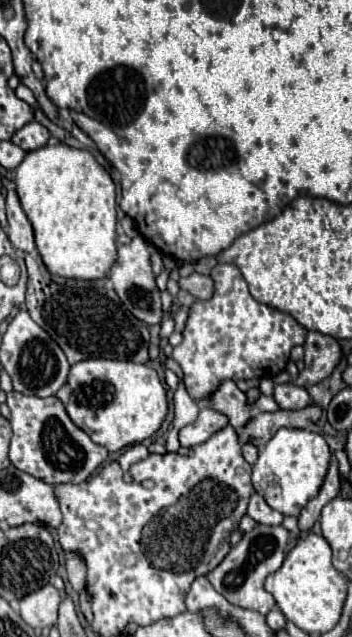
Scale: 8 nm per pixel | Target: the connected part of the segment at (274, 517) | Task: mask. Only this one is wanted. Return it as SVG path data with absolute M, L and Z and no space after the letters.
M252 494L252 498L250 498L248 516L254 518L258 524L270 524L270 526L278 526L278 524L282 524L282 520L284 520L284 516L282 516L280 512L272 510L272 508L264 502L264 498L258 496L258 494Z

